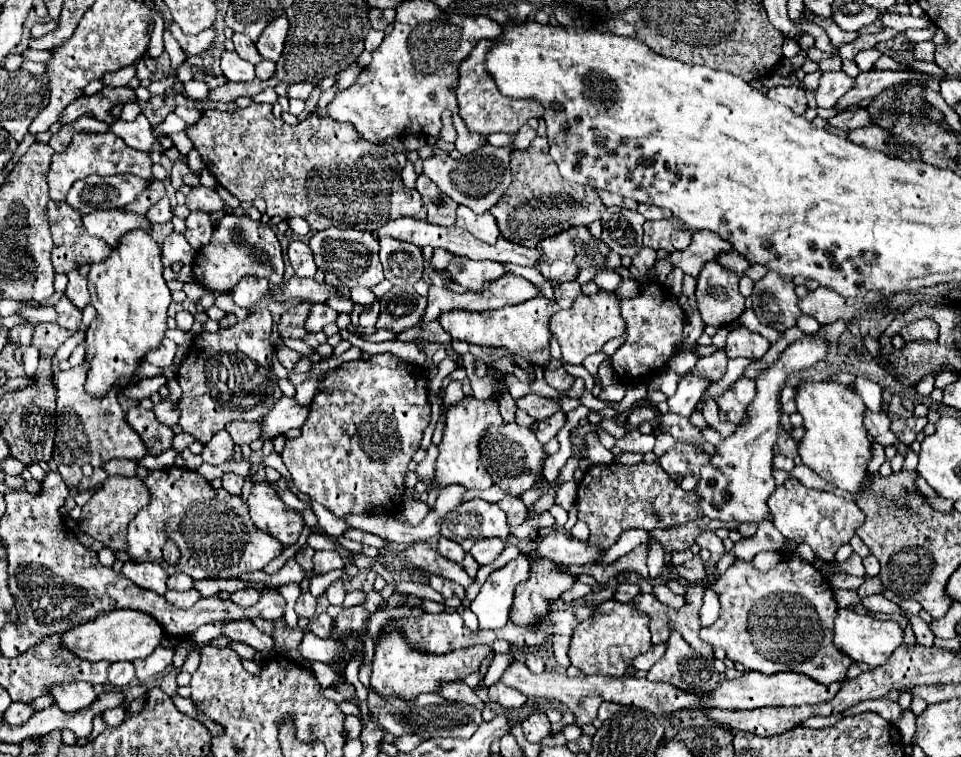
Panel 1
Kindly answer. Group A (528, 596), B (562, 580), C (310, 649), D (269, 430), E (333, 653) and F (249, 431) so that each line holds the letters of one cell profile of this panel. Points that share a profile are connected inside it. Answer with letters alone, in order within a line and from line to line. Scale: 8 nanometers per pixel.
A B
C E
D
F

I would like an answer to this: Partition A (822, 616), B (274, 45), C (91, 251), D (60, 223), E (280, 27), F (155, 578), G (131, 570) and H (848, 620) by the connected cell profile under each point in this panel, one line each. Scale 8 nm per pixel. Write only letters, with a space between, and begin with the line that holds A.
A
B E
C D
F G
H

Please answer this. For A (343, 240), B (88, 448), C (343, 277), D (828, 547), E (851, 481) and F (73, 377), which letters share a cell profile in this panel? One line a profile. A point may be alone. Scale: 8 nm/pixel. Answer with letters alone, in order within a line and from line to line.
A C
B F
D
E

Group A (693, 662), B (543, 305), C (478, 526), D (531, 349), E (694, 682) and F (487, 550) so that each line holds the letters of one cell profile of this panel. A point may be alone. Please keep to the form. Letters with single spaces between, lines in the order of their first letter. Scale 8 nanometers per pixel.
A E
B D
C
F

